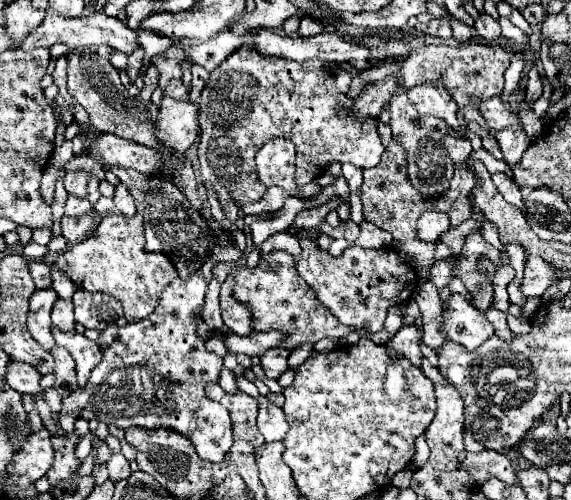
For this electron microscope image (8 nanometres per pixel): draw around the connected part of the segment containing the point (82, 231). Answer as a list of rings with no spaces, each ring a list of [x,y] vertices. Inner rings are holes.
[[[92,212],[92,214],[86,214],[86,216],[80,216],[80,218],[62,216],[60,224],[62,224],[62,236],[66,238],[68,244],[80,242],[80,240],[86,238],[88,230],[90,230],[92,224],[94,224],[94,212]]]

